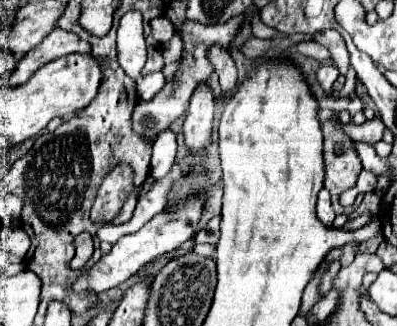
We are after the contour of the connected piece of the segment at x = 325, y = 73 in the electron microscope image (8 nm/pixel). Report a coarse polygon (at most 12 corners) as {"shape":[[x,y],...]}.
{"shape":[[323,63],[317,69],[317,83],[323,91],[331,91],[339,77],[335,65]]}

